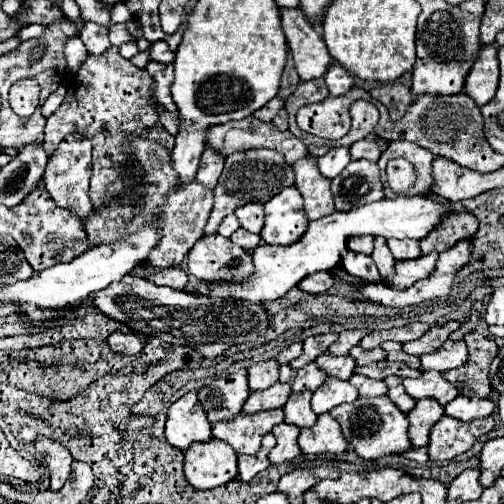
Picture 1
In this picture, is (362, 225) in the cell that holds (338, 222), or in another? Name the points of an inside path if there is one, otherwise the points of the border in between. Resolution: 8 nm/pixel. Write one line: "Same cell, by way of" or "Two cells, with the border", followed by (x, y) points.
Same cell, by way of (350, 225)

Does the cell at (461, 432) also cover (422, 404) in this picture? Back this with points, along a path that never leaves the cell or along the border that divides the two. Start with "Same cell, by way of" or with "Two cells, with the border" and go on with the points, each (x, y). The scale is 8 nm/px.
Two cells, with the border (428, 446), (430, 432), (433, 428), (433, 425), (436, 425), (437, 421), (440, 421), (442, 419), (442, 416), (445, 414)

